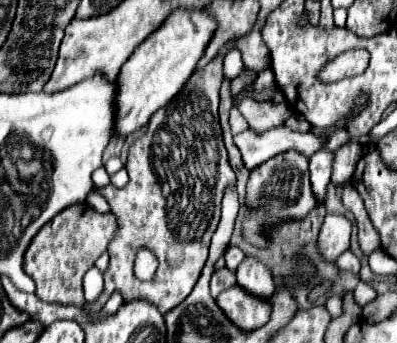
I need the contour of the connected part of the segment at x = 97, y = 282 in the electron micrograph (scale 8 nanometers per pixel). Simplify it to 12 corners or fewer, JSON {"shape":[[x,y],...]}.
{"shape":[[97,267],[85,273],[85,301],[95,303],[103,293],[103,275]]}

